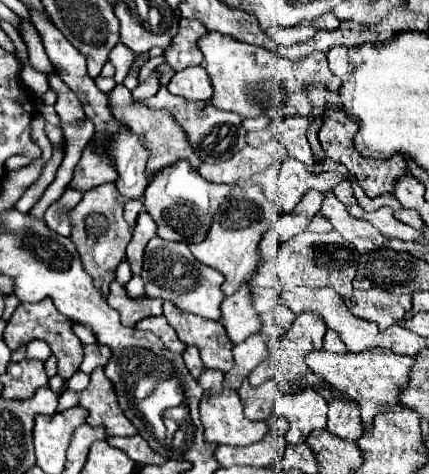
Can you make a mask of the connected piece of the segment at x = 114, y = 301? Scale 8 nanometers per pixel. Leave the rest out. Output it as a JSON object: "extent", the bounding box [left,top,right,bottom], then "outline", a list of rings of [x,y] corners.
{"extent":[106,281,162,327],"outline":[[[118,281],[110,283],[110,293],[108,293],[106,301],[112,309],[116,309],[120,313],[122,325],[128,325],[128,327],[134,327],[138,321],[142,321],[146,317],[162,315],[162,299],[150,299],[146,295],[138,297],[138,299],[130,299],[126,295],[126,289]]]}

